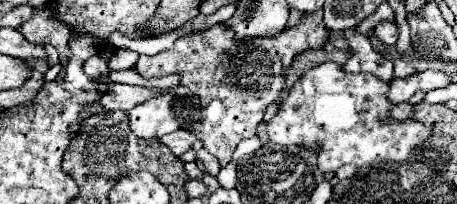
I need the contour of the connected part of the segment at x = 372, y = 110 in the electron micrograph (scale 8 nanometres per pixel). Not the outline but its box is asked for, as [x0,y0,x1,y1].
[268,62,430,172]

